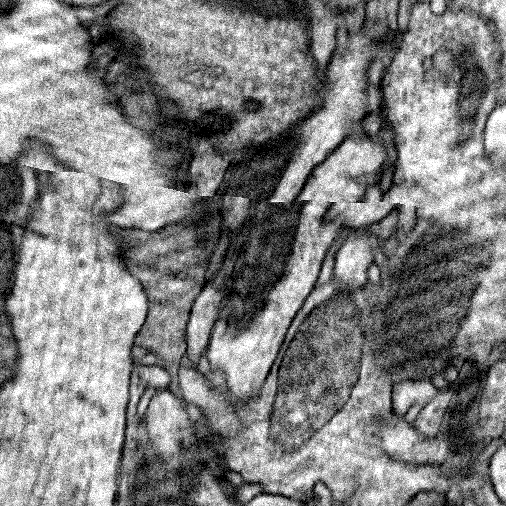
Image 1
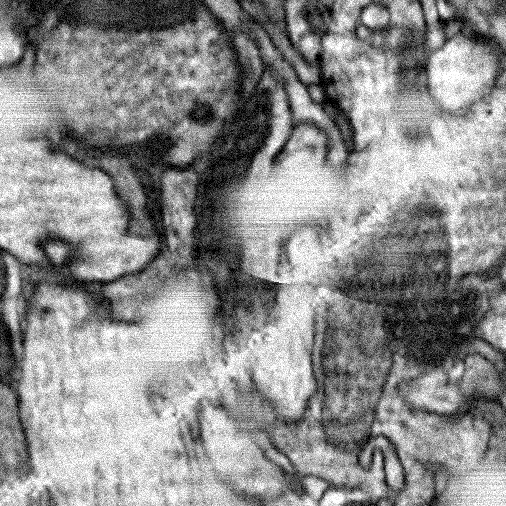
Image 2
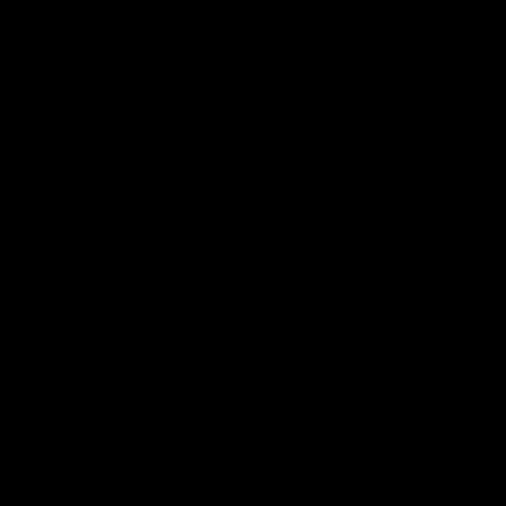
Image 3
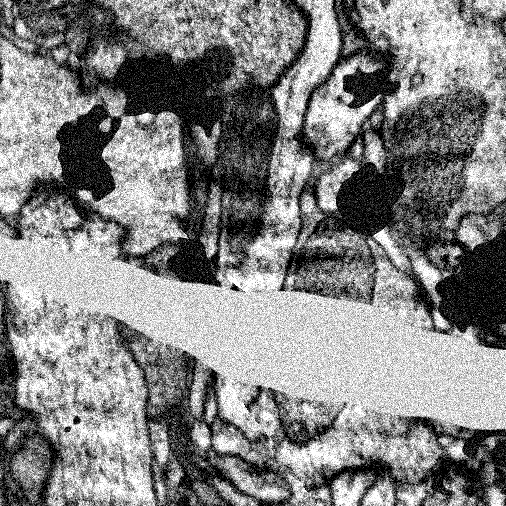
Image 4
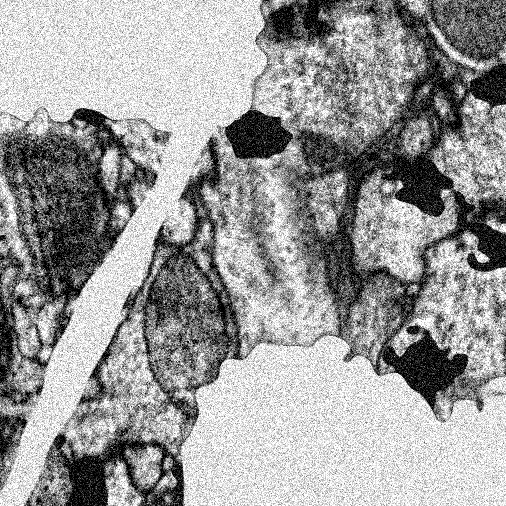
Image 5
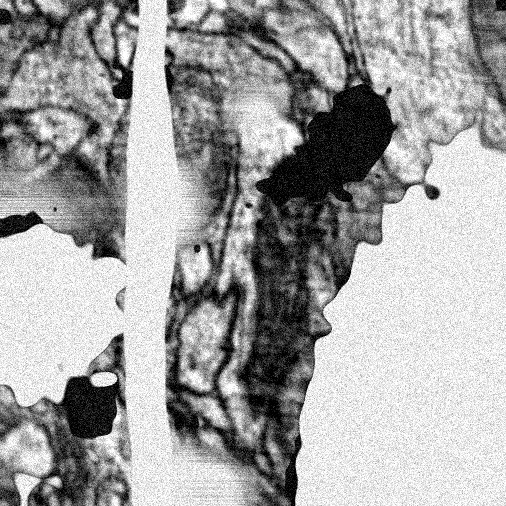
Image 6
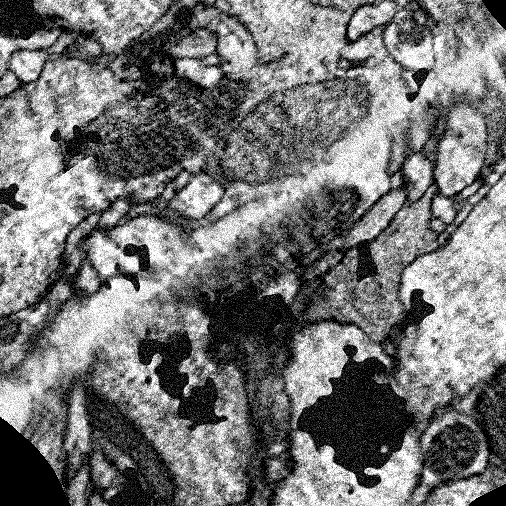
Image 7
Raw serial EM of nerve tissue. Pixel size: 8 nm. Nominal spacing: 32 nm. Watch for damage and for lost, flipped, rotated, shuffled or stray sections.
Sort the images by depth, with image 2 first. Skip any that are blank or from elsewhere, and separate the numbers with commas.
2, 6, 7, 1, 5, 4

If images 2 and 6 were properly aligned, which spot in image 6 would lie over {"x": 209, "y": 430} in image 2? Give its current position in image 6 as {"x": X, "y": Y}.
{"x": 340, "y": 68}

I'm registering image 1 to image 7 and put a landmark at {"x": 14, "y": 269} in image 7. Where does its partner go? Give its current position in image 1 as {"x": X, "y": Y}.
{"x": 419, "y": 94}

